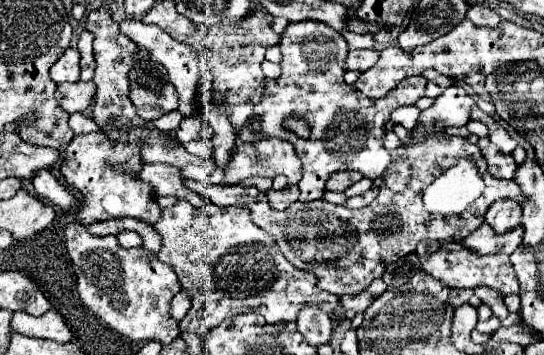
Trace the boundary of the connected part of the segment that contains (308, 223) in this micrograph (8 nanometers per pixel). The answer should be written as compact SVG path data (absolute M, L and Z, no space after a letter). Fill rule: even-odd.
M433 134L429 136L427 140L423 142L413 142L407 146L407 152L409 152L409 160L403 160L403 162L393 162L385 174L383 174L383 184L379 188L379 196L365 208L361 210L343 210L343 206L335 206L331 202L325 202L325 200L315 200L315 202L307 202L303 206L303 202L295 202L291 204L287 210L283 212L277 212L269 206L267 202L267 196L263 192L259 192L257 188L243 188L243 186L217 186L217 184L199 184L197 180L185 180L187 188L203 194L207 200L215 202L217 206L239 206L239 208L247 208L251 212L251 220L263 228L265 232L269 232L271 236L275 236L283 256L299 270L309 270L317 276L319 280L319 288L335 294L335 296L345 296L345 294L359 294L363 292L375 278L381 278L387 264L411 254L415 250L415 246L421 242L421 240L441 240L441 242L451 242L451 240L463 240L465 236L469 236L475 228L479 228L485 220L485 212L487 208L499 200L499 198L511 198L519 204L523 204L523 192L519 188L519 184L515 180L499 180L499 178L493 178L487 174L485 170L485 160L483 156L479 154L479 148L473 146L467 138L461 138L461 136L447 136L447 134ZM461 160L469 160L477 166L479 172L483 172L485 176L485 182L491 182L489 186L483 186L483 190L477 190L477 196L469 196L469 206L465 204L439 204L441 208L437 208L437 204L427 208L423 196L425 196L425 190L443 174L447 172L449 168L453 168L455 164L459 164Z

